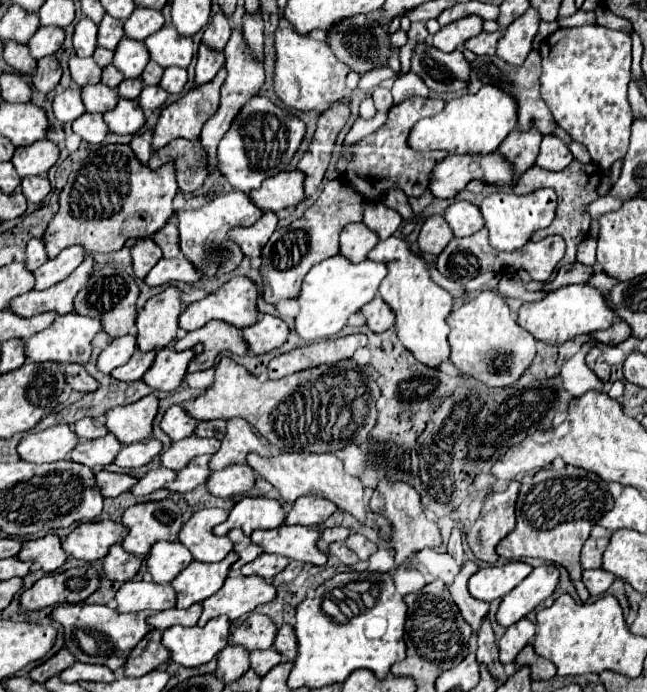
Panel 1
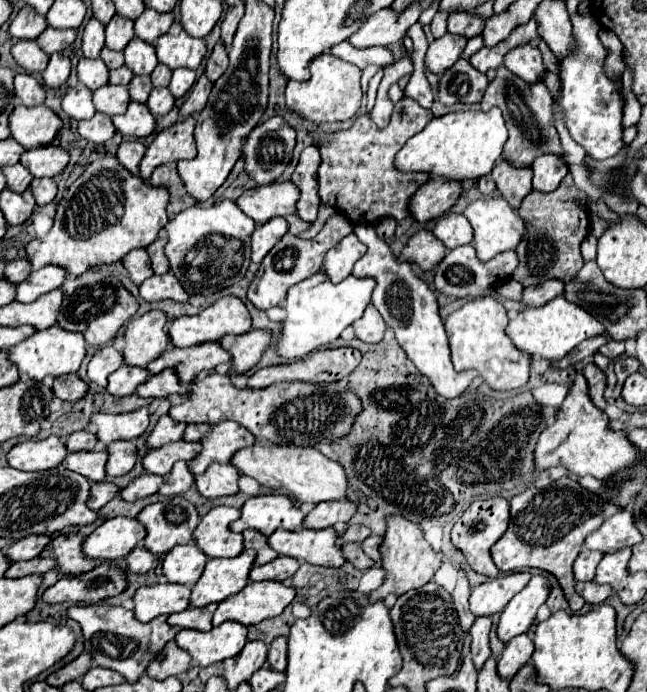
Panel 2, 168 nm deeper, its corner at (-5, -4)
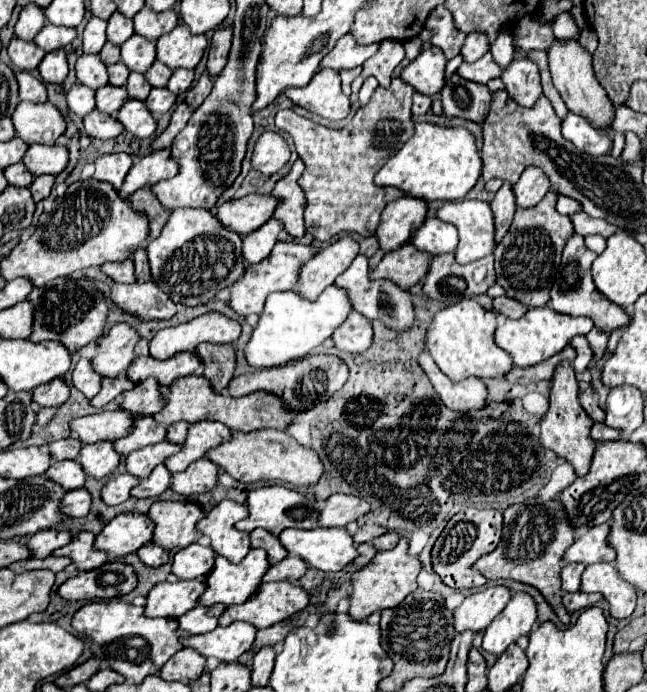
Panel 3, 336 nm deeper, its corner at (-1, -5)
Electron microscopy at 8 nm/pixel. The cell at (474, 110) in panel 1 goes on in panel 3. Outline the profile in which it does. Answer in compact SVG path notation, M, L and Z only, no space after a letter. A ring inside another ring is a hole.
M419 122L415 126L415 134L405 142L405 146L377 172L375 184L401 188L405 194L429 202L457 200L477 184L481 168L483 160L477 150L477 140L465 126L443 128L437 124Z

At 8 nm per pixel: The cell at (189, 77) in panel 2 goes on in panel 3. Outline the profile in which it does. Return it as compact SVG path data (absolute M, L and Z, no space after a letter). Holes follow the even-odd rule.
M175 70L173 76L171 76L171 80L169 80L169 84L167 84L167 88L175 96L179 96L179 94L183 94L183 92L187 92L191 88L193 78L195 78L193 70Z

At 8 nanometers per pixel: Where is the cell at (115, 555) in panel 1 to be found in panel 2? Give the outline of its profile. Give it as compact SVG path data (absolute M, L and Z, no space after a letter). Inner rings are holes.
M137 545L127 555L127 565L129 565L129 571L133 573L149 573L159 565L159 557L153 555L149 549L145 549L143 545Z

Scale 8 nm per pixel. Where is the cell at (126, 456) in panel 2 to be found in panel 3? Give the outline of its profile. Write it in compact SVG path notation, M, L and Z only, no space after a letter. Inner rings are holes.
M95 442L89 446L83 446L77 458L83 466L83 470L93 478L105 478L113 474L113 470L119 466L121 456L115 452L111 442Z

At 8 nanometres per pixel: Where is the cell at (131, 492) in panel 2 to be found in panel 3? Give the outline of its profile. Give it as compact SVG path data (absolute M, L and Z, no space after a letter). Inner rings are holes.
M119 474L103 486L101 496L107 504L123 504L131 496L131 488L135 488L135 484L139 484L137 476Z

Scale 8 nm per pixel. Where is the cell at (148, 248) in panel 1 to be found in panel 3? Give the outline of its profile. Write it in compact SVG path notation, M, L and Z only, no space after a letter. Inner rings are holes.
M127 258L123 262L107 262L101 266L101 270L107 276L111 276L115 282L123 282L123 284L135 282L135 266L133 266L131 258Z

